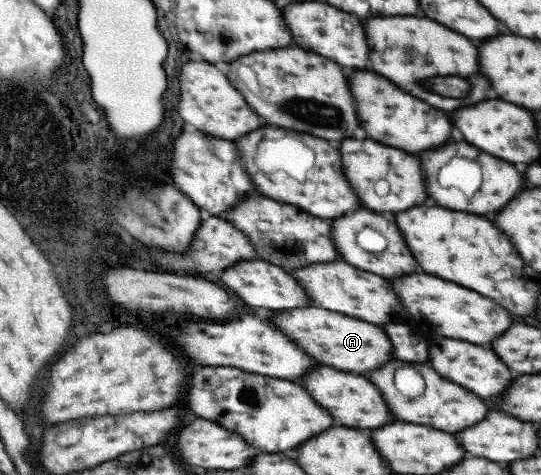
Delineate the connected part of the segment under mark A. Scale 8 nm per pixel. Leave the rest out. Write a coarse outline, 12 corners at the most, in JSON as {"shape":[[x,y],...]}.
{"shape":[[317,307],[270,311],[317,363],[365,373],[391,357],[385,333]]}

